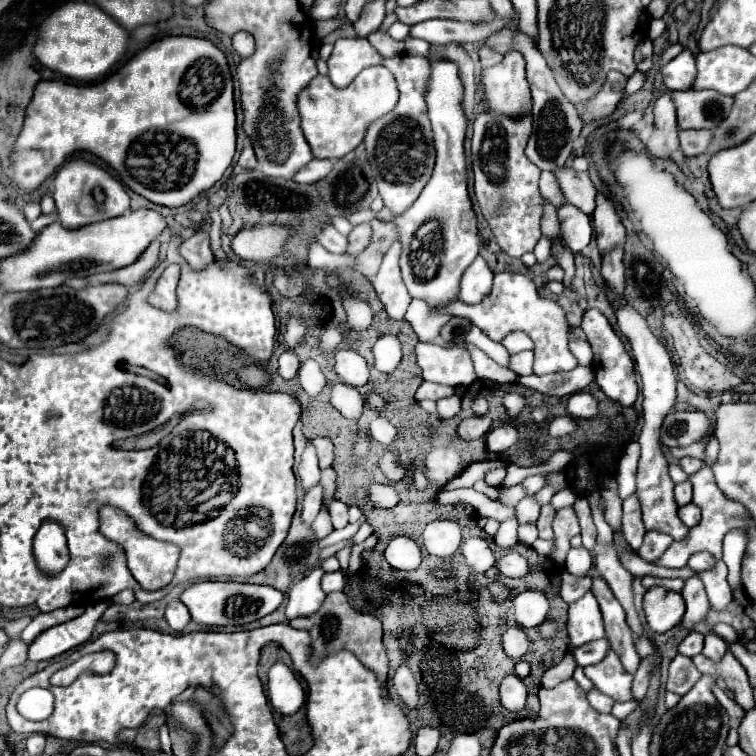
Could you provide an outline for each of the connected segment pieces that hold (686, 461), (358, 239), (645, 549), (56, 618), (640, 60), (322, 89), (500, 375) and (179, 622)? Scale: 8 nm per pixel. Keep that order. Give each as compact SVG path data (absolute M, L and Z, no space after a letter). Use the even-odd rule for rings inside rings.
M682 458L682 460L680 460L680 466L682 466L682 470L684 470L688 476L692 476L692 474L696 474L696 472L704 466L704 462L698 460L698 458Z
M368 222L354 226L354 230L348 236L348 242L350 242L348 244L348 254L352 254L352 256L360 254L364 248L368 248L370 240L372 240L372 228L370 228Z
M648 532L646 538L644 538L644 544L638 548L638 554L646 560L646 562L652 562L656 560L674 540L666 534L660 534L660 532Z
M66 606L66 608L58 608L54 612L46 612L46 614L38 614L36 618L32 618L32 622L24 628L24 632L20 634L20 640L26 642L26 644L32 644L44 630L56 626L56 624L62 624L62 622L68 622L76 616L80 616L84 612L82 606Z
M646 38L640 46L636 46L634 60L636 60L636 66L640 72L646 72L652 68L652 42L650 42L650 38Z
M372 66L362 70L350 86L336 88L328 76L316 76L298 94L300 128L306 142L312 148L314 158L342 158L364 142L368 124L388 114L398 102L398 88L394 76L384 66Z
M468 344L466 346L472 360L474 360L474 368L476 368L476 374L478 378L484 378L484 380L492 380L492 382L516 382L516 374L510 370L510 368L502 368L498 366L490 356L486 356L478 346L474 344Z
M172 600L168 606L166 606L166 622L170 624L172 630L180 632L190 620L190 612L188 608L180 602L180 600Z

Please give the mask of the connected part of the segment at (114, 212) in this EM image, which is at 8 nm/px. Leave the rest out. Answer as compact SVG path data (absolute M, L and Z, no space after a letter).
M72 158L58 168L52 196L56 202L60 224L64 228L80 228L86 224L122 216L130 210L130 196L126 192L126 186L116 180L108 170L86 158Z

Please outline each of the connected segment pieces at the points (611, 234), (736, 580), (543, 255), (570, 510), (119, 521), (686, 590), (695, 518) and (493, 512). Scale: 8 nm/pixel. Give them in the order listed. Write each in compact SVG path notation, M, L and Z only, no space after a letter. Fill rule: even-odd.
M602 192L596 194L596 210L592 214L592 224L596 230L596 242L598 242L600 254L610 250L616 244L624 244L626 228L616 212L616 204Z
M732 530L724 538L724 556L722 556L722 560L728 566L728 584L730 584L732 590L742 586L742 580L740 580L740 560L744 556L746 542L748 540L746 540L746 534L742 530Z
M542 236L534 248L533 253L536 255L537 263L543 263L550 257L551 241Z
M574 506L560 508L554 516L552 528L554 528L554 534L556 534L556 560L564 562L564 556L570 550L570 538L574 534L580 534L580 526L578 526L578 520L576 520Z
M106 506L106 508L99 509L100 518L100 532L118 542L124 550L126 550L126 556L128 556L128 568L132 572L132 576L140 582L140 586L144 590L158 590L158 588L164 588L172 576L174 576L174 570L176 570L176 562L178 562L178 546L174 544L168 544L168 542L156 542L154 538L138 532L132 524L132 520L118 508L112 508L112 506Z
M692 576L686 580L684 588L682 588L682 598L686 602L686 614L680 620L678 628L682 630L692 630L694 626L706 622L708 610L710 610L710 602L704 590L704 584L700 582L700 578Z
M686 504L686 506L682 506L682 508L678 510L678 516L680 516L680 520L682 520L688 528L692 528L692 526L696 526L696 524L700 522L700 508L698 508L696 504Z
M461 488L451 491L442 491L437 497L438 504L453 504L463 502L471 505L480 517L494 518L498 522L502 522L514 516L514 508L506 508L500 506L500 503L491 500L483 493L475 491L473 488Z

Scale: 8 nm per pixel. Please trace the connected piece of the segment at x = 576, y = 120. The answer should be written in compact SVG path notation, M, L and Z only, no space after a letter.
M506 28L496 30L492 36L486 38L484 42L488 48L496 50L500 54L508 52L508 50L520 50L526 58L526 78L532 90L532 116L534 116L534 132L528 140L526 146L526 156L540 168L540 170L556 170L560 166L566 164L570 150L574 146L574 140L580 136L582 132L582 120L578 116L578 110L574 104L570 104L566 100L566 96L560 92L552 70L548 68L546 60L542 58L542 54L538 52L538 48L528 40L526 34L522 34L520 30L514 34Z

